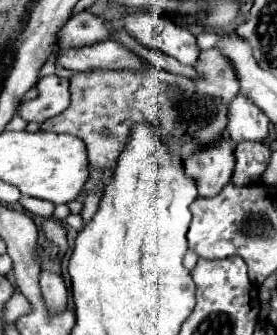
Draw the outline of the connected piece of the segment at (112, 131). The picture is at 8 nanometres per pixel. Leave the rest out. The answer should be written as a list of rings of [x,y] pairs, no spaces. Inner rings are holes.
[[[209,48],[203,50],[199,56],[199,66],[195,66],[201,74],[199,80],[187,80],[183,76],[173,76],[169,72],[163,72],[159,68],[149,68],[145,72],[131,72],[131,70],[97,70],[97,72],[75,72],[71,78],[71,104],[65,112],[61,112],[59,116],[53,116],[49,120],[45,120],[41,124],[41,130],[45,132],[67,132],[73,136],[79,136],[85,144],[87,144],[87,152],[89,152],[89,168],[91,168],[91,176],[89,182],[83,190],[83,194],[87,194],[95,184],[107,184],[113,176],[113,168],[117,162],[117,156],[121,154],[129,130],[133,124],[149,120],[159,138],[163,138],[163,142],[167,142],[177,156],[187,158],[187,154],[191,154],[191,150],[195,150],[195,146],[203,146],[203,142],[213,142],[215,134],[219,134],[219,130],[225,130],[225,122],[227,122],[227,102],[239,92],[239,78],[235,74],[235,68],[231,66],[231,62],[221,54],[219,48]]]

